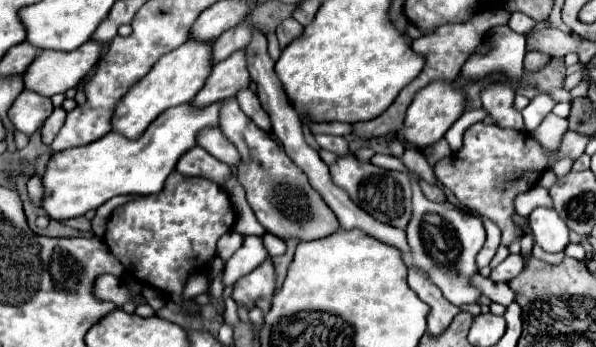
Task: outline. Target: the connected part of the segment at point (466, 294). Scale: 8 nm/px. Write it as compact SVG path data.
M409 174L411 178L411 190L413 190L413 218L407 226L407 242L411 246L411 252L403 256L405 262L423 268L431 282L435 282L443 296L453 304L471 304L477 302L481 292L477 288L467 286L469 276L477 272L475 256L479 254L483 242L485 242L485 228L479 216L473 216L465 212L463 208L451 204L451 202L433 202L429 200L419 186L419 180Z

